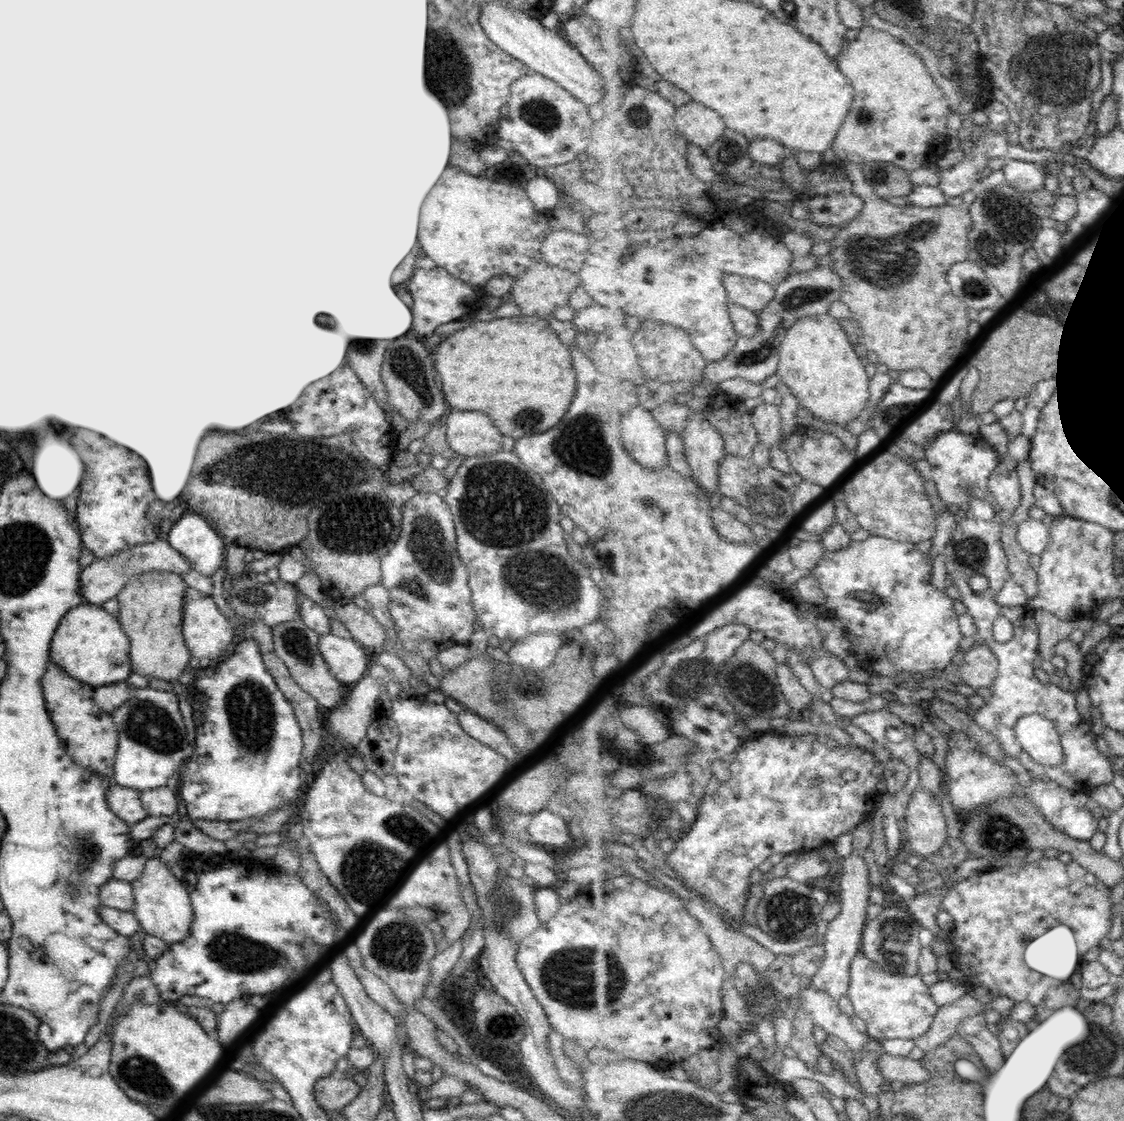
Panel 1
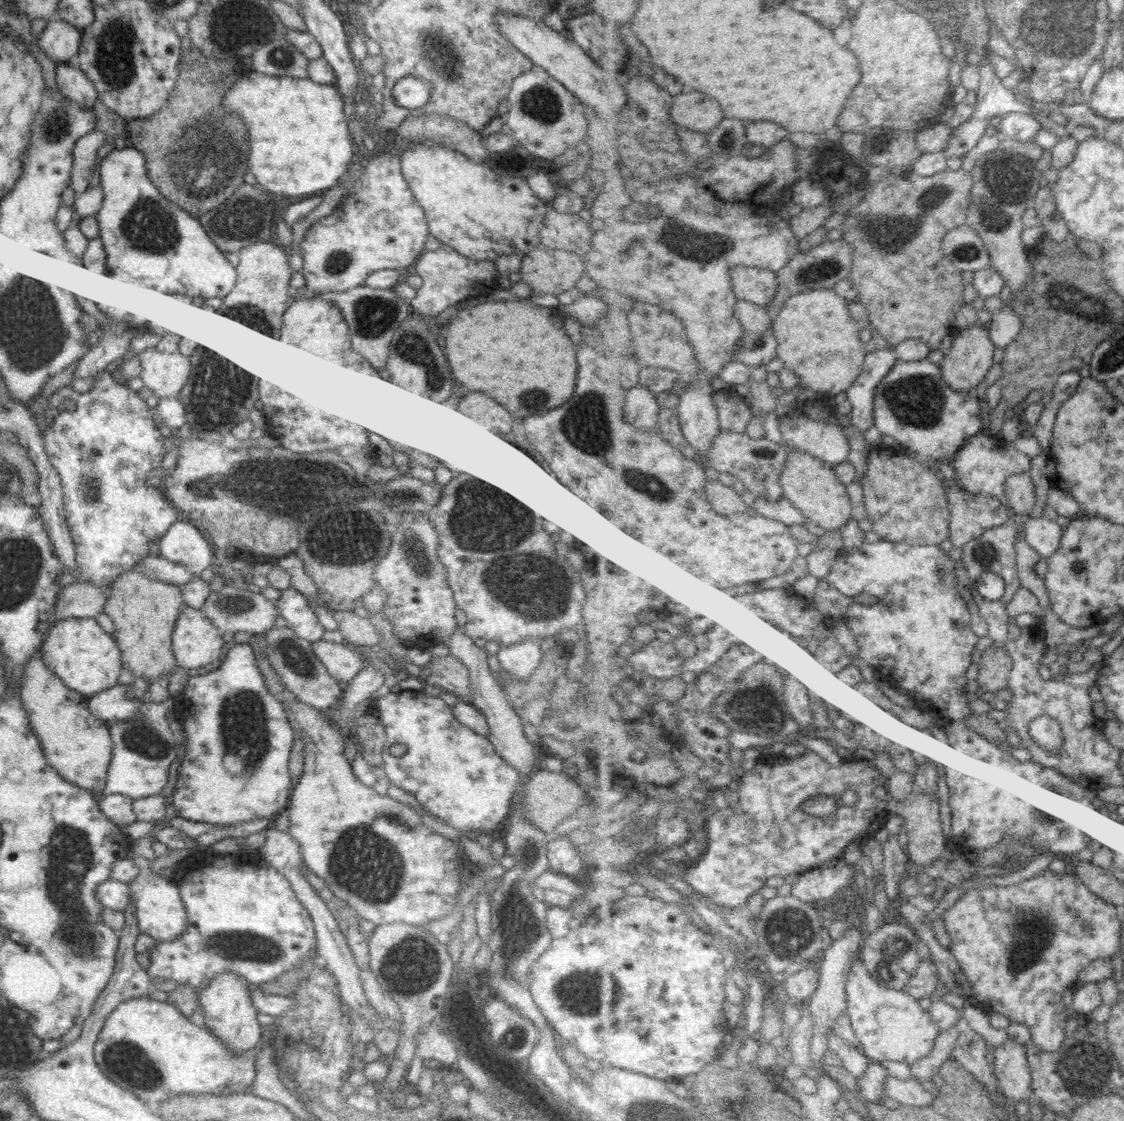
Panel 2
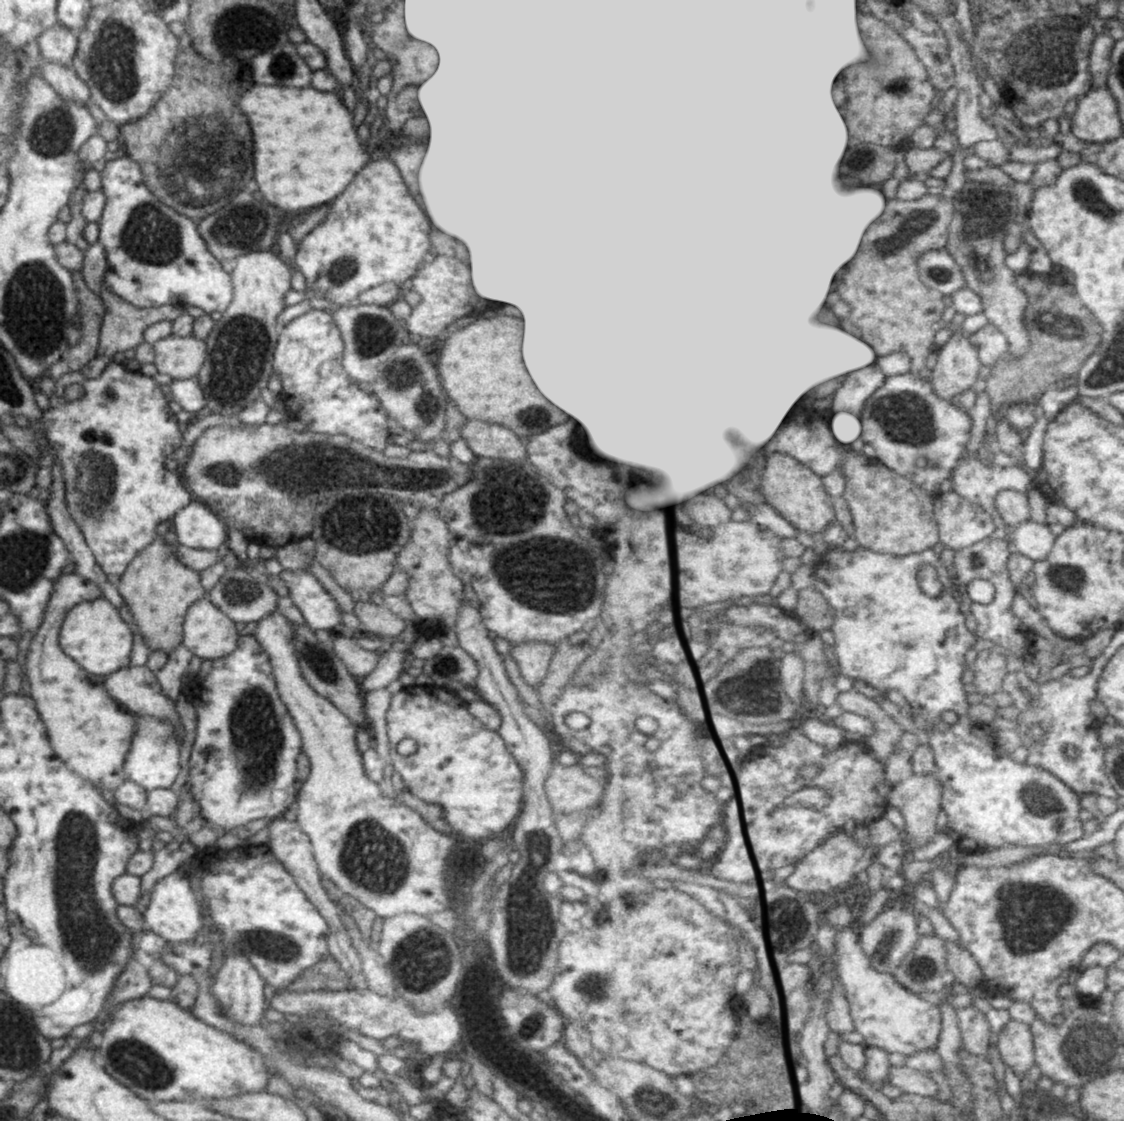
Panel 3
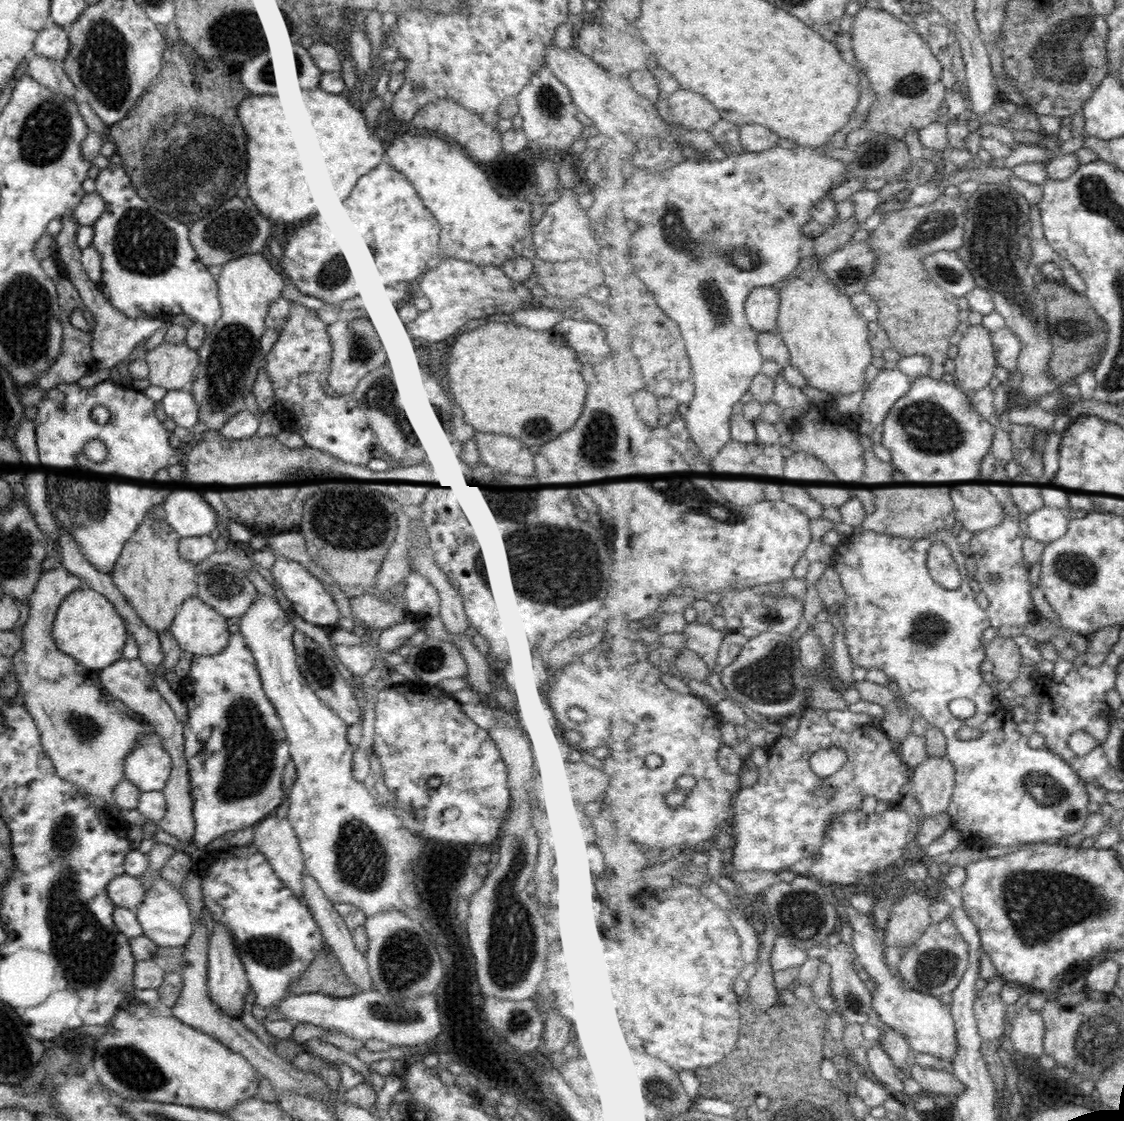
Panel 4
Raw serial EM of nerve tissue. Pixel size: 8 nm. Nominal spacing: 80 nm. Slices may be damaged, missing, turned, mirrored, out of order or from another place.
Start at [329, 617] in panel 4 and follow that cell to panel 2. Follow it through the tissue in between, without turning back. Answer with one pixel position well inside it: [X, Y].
[296, 614]

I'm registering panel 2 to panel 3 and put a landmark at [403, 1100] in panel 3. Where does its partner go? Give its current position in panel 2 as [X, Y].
[396, 1107]

